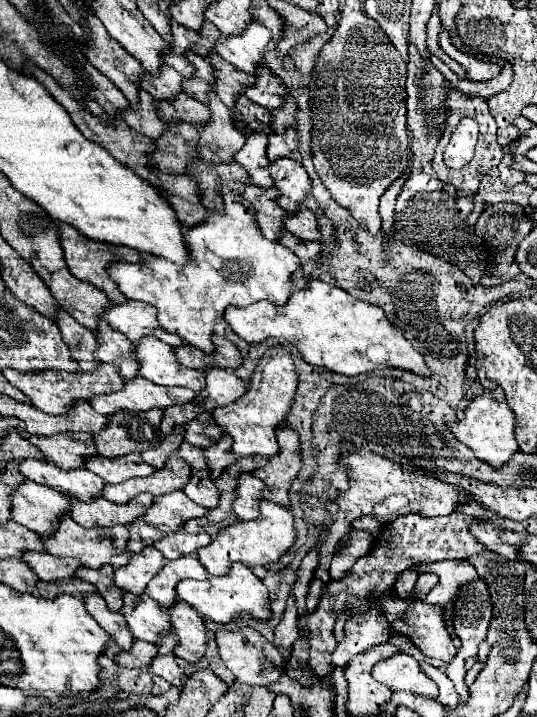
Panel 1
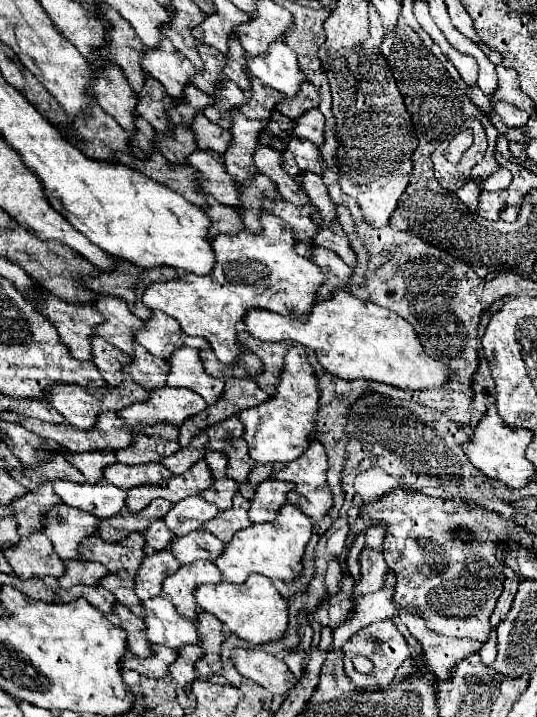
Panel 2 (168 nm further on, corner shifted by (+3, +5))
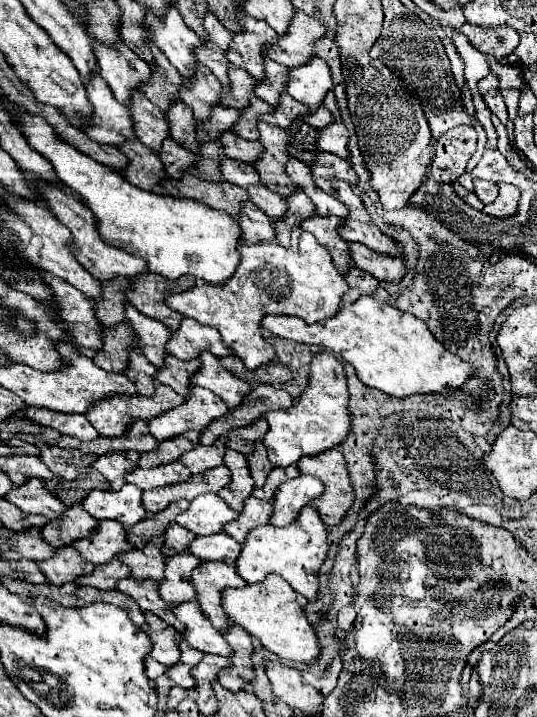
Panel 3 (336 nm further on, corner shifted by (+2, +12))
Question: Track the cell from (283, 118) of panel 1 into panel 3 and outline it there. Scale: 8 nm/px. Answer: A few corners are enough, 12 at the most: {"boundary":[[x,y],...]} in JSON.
{"boundary":[[330,124],[318,134],[318,148],[350,160],[348,128]]}

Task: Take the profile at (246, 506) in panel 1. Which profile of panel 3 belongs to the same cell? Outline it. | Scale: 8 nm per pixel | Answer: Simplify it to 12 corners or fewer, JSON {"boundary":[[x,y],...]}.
{"boundary":[[314,476],[284,482],[272,502],[274,526],[290,526],[322,492]]}

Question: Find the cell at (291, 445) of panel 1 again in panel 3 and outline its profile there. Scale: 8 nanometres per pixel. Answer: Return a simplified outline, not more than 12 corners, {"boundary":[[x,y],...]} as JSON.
{"boundary":[[340,450],[304,456],[302,474],[320,478],[324,496],[314,500],[326,526],[352,508],[354,490]]}

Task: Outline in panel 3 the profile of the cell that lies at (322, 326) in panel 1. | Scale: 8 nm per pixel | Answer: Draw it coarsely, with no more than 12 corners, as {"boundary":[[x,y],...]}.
{"boundary":[[374,296],[278,338],[330,348],[394,398],[460,390],[472,366]]}

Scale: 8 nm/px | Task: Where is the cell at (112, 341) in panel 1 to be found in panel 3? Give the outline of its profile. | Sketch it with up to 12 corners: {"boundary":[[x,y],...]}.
{"boundary":[[166,356],[156,382],[180,396],[190,396],[190,376],[200,360]]}

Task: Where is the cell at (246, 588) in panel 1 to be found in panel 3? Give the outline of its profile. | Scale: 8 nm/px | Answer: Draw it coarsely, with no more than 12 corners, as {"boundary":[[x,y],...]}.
{"boundary":[[280,576],[224,590],[224,610],[262,646],[314,664],[320,642]]}

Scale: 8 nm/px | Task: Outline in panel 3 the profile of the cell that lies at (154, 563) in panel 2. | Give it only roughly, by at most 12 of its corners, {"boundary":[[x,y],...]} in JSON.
{"boundary":[[190,552],[166,558],[160,596],[168,604],[196,600],[190,574],[202,560]]}

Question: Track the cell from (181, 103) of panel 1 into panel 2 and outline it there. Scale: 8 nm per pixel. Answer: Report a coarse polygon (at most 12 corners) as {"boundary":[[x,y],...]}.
{"boundary":[[203,113],[191,121],[201,149],[225,153],[231,133]]}

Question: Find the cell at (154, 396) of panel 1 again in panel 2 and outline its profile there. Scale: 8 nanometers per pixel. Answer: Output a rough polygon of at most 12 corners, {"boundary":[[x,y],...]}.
{"boundary":[[149,389],[117,411],[127,425],[183,423],[207,403],[191,389]]}

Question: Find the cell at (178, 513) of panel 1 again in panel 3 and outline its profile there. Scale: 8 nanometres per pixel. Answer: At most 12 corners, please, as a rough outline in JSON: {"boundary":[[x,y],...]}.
{"boundary":[[218,494],[196,496],[176,522],[198,536],[238,514]]}

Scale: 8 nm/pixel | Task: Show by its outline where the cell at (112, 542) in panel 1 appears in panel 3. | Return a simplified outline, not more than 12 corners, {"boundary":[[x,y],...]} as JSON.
{"boundary":[[164,538],[118,556],[136,580],[164,580]]}

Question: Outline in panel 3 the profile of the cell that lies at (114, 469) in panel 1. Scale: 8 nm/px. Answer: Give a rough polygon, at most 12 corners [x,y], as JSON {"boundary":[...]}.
{"boundary":[[176,460],[160,468],[136,468],[126,482],[154,490],[190,478]]}

